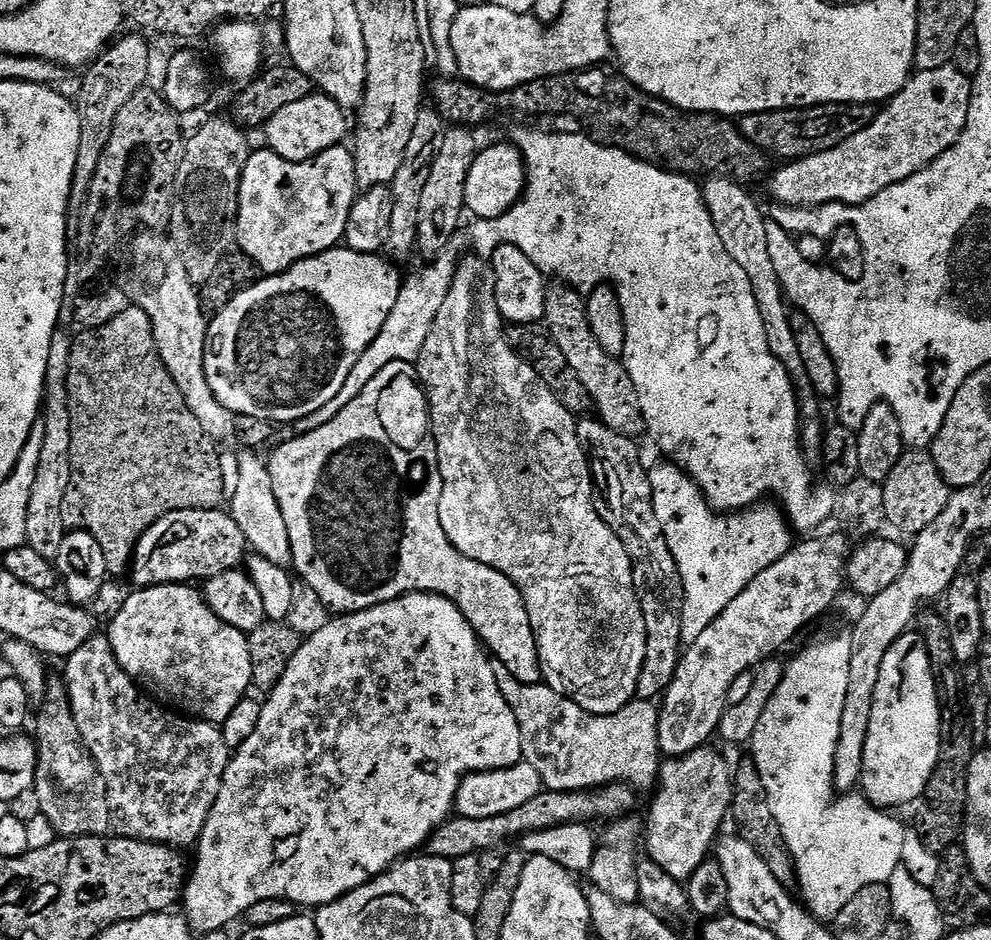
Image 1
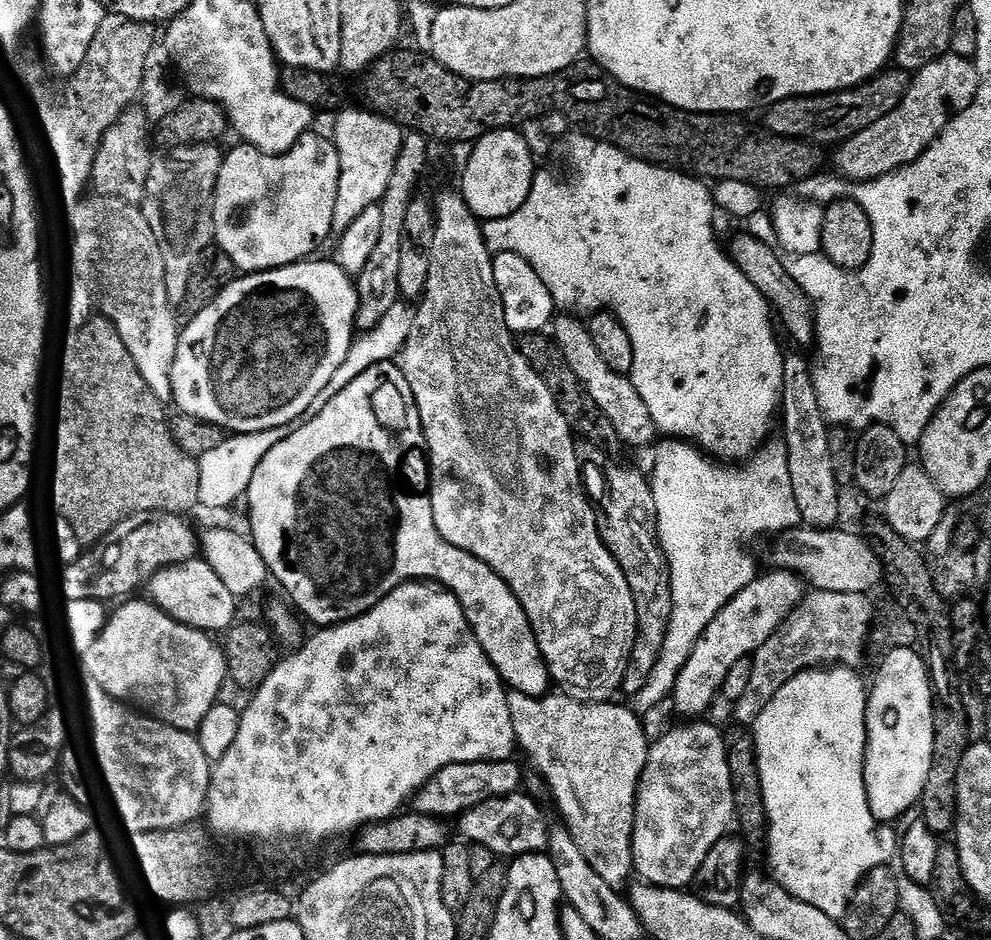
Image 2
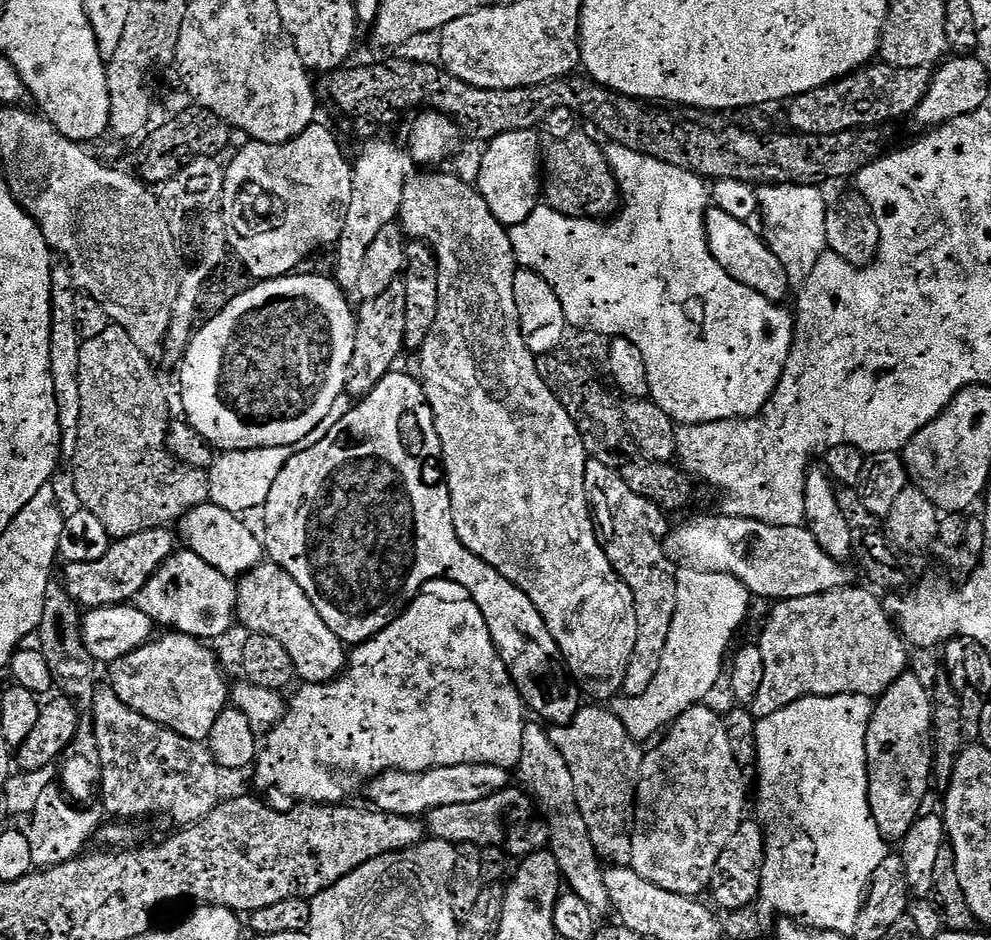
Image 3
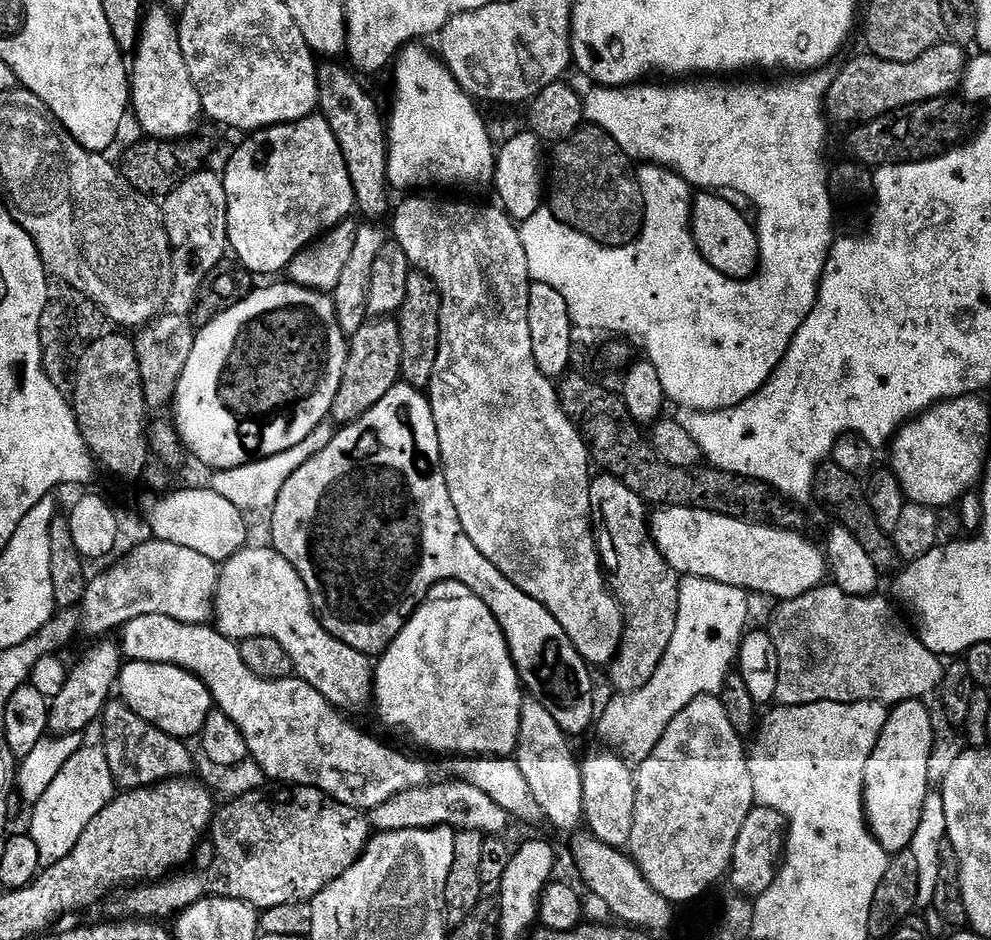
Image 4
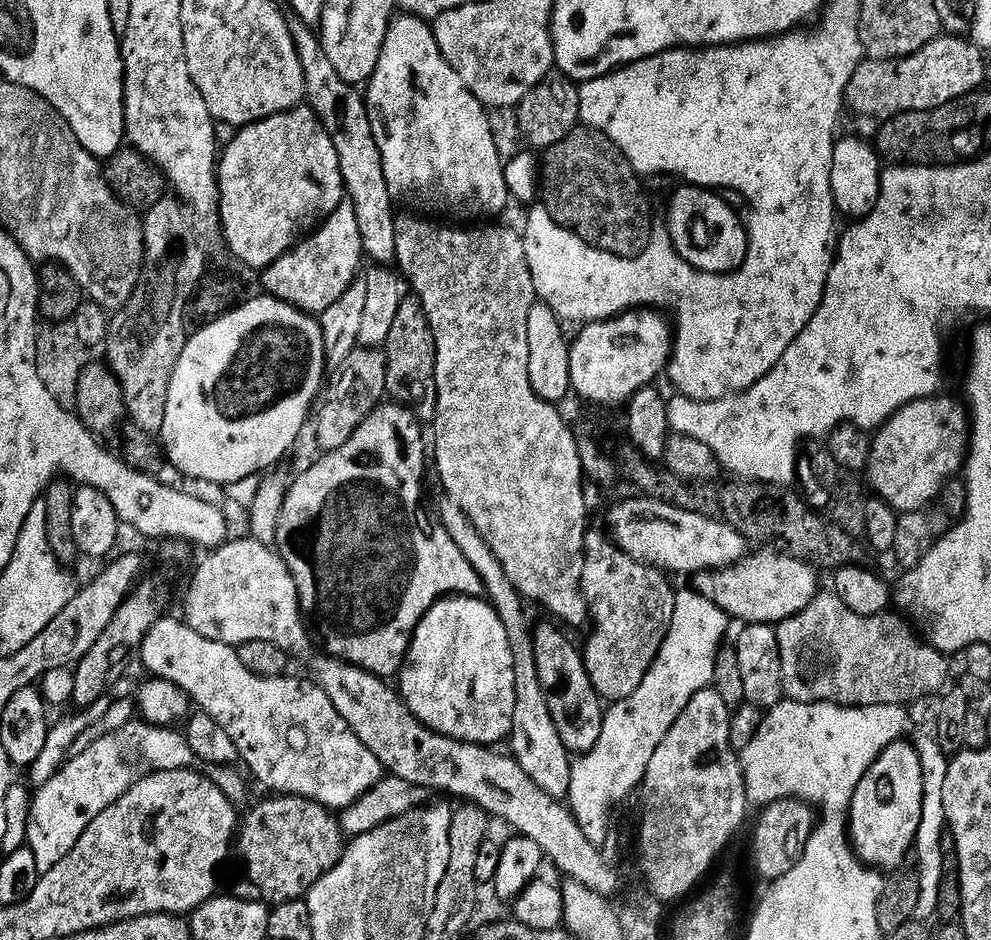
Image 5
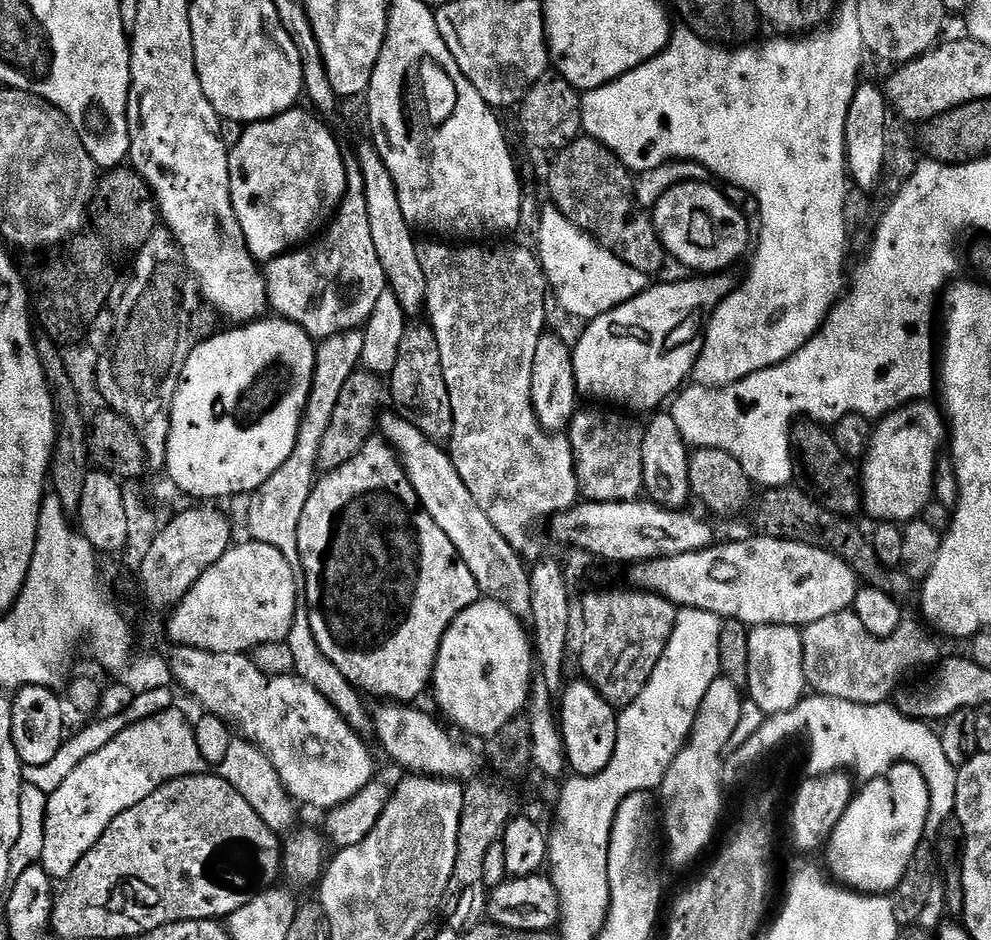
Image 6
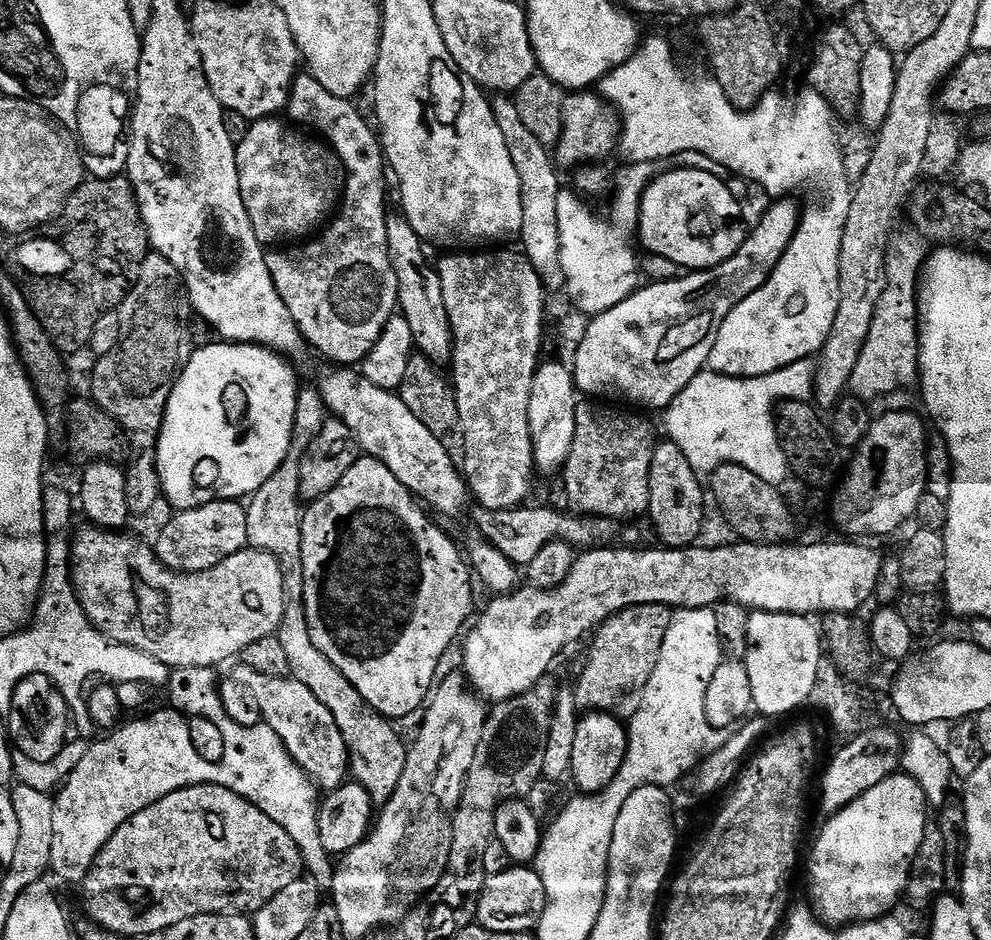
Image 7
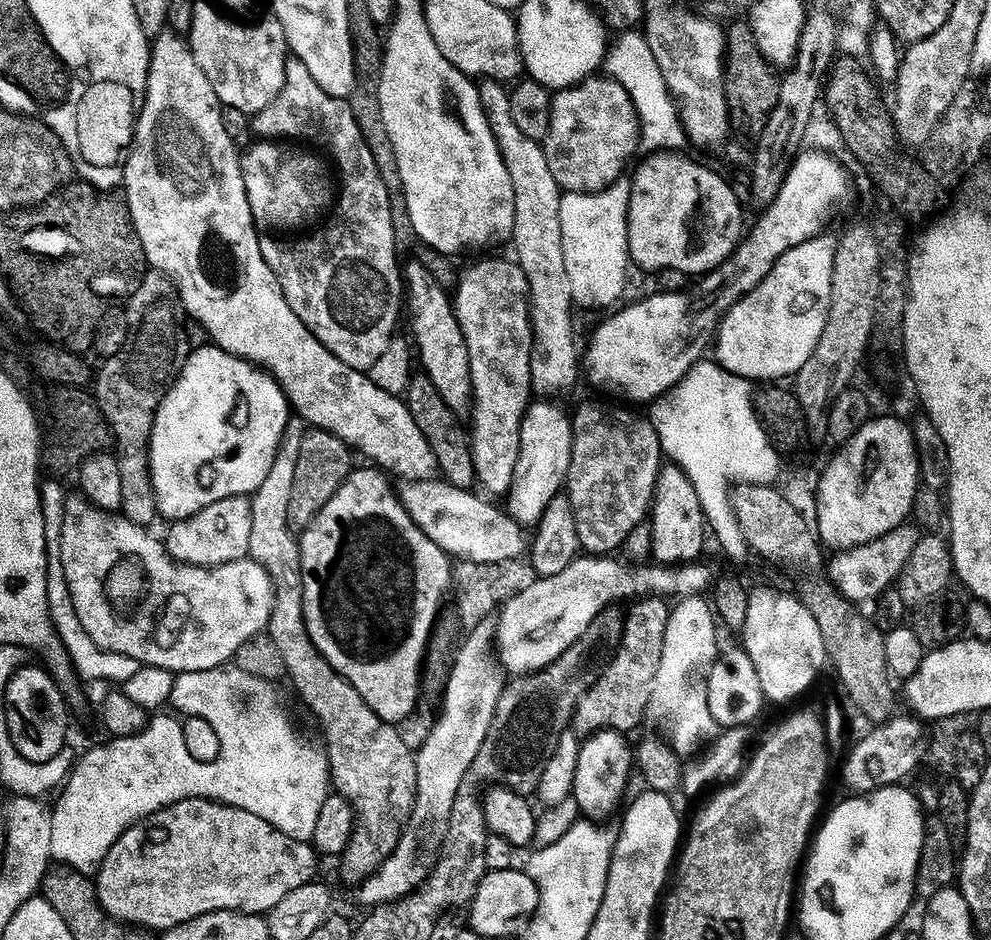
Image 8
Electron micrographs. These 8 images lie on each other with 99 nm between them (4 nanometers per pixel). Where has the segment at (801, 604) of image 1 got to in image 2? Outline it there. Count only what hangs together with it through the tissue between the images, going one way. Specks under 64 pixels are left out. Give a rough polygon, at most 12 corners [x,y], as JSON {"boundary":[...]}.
{"boundary":[[795,572],[757,575],[710,622],[670,704],[707,717],[730,670],[804,600]]}

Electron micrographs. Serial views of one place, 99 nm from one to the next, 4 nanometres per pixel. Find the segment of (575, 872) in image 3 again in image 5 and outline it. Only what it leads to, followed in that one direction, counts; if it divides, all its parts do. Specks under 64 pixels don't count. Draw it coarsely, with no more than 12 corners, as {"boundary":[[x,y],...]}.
{"boundary":[[451,499],[438,512],[510,638],[511,755],[555,800],[573,757],[539,678],[529,605]]}

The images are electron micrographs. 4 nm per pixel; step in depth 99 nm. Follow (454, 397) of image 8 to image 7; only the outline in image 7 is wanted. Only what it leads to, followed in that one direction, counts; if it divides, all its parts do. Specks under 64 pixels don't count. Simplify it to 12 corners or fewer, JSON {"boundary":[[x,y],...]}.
{"boundary":[[389,215],[399,315],[419,355],[452,359],[440,273],[420,235]]}

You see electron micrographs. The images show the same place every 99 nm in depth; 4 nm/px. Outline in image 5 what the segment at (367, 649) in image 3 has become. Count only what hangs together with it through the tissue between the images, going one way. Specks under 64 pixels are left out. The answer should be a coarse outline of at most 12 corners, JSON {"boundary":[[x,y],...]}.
{"boundary":[[487,599],[437,601],[401,700],[467,744],[511,737],[514,654]]}

